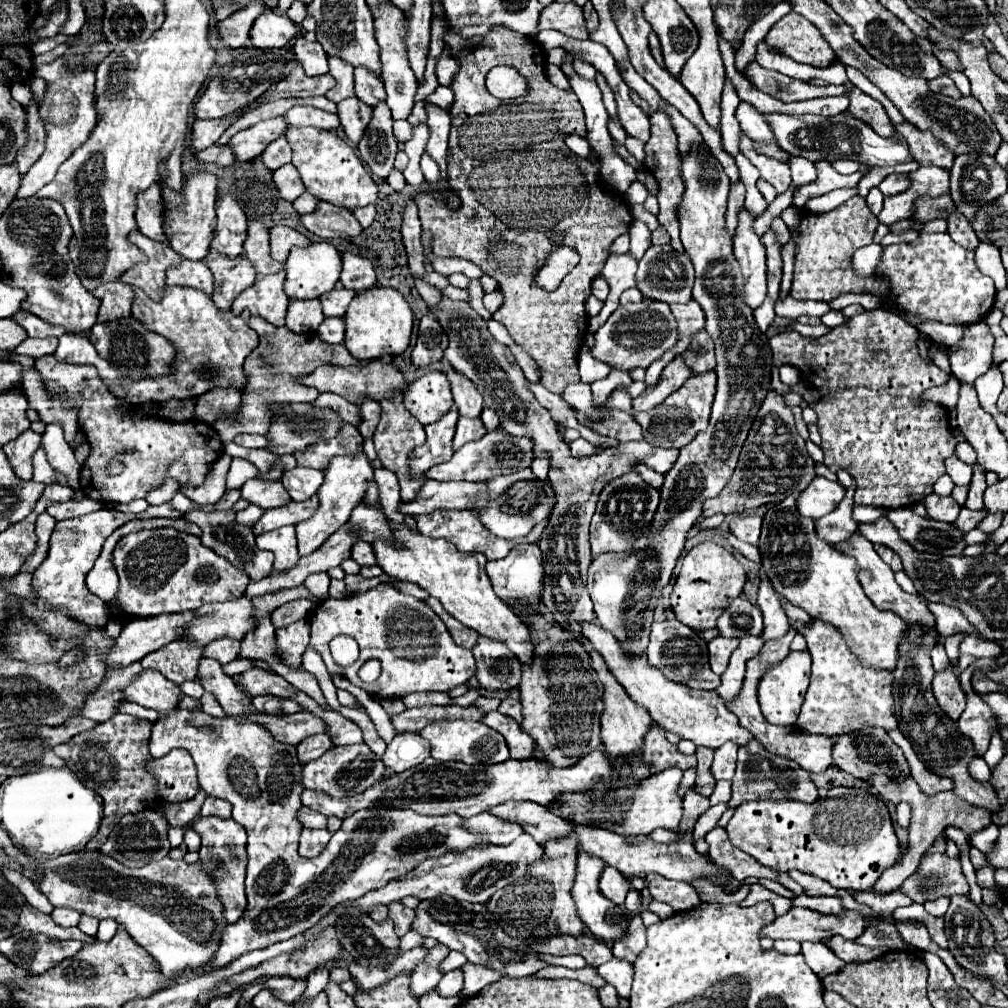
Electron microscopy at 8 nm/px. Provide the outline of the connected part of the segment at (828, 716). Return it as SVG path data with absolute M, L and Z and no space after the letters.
M819 619L811 623L795 623L797 631L807 639L807 651L813 659L811 685L801 707L797 727L809 735L839 735L855 731L859 725L869 723L883 729L895 729L897 721L893 715L893 695L889 671L871 671L857 661L857 655L847 645L845 635Z

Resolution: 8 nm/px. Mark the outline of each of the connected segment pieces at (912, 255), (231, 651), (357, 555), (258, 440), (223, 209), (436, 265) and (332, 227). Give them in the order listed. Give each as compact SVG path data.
M949 233L919 235L915 241L897 243L883 249L875 275L889 283L885 303L889 307L919 315L923 321L939 321L947 325L971 325L989 315L995 303L993 279L975 267L973 251L957 245Z
M215 639L213 643L209 643L203 651L205 657L217 659L221 665L227 665L229 661L237 659L241 651L241 643L233 641L233 639Z
M355 541L355 545L351 547L351 559L355 559L359 565L371 565L371 545L365 541Z
M237 435L235 443L241 445L241 447L255 447L255 449L259 449L259 447L265 447L265 443L269 443L269 437L259 437L259 435Z
M223 197L217 203L217 229L211 241L211 249L237 257L243 253L243 241L247 237L247 215L231 197Z
M429 255L429 261L433 265L433 269L441 275L451 275L451 273L463 273L471 279L479 279L483 275L483 271L471 263L471 261L465 261L465 259L459 259L459 257L437 257L437 255Z
M319 201L317 209L309 215L301 217L301 223L315 235L329 239L329 237L357 237L363 233L363 227L355 219L349 209L331 205L327 201Z

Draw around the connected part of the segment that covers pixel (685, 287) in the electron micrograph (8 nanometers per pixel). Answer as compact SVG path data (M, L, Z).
M651 245L643 255L643 259L639 261L637 289L651 299L659 299L665 303L689 303L693 279L695 279L695 273L693 273L691 259L685 253L675 251L671 245Z

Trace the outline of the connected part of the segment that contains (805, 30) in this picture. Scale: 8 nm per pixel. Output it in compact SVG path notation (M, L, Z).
M791 11L781 21L777 21L765 37L765 43L791 57L797 63L807 63L813 67L829 67L835 61L835 53L823 39L821 31L803 15Z

